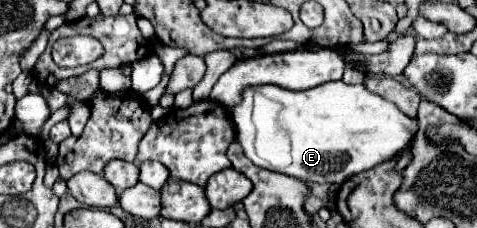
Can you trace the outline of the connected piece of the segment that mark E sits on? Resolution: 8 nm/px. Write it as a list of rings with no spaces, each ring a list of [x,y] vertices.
[[[329,82],[317,88],[289,92],[287,88],[277,88],[275,84],[265,84],[259,88],[263,96],[279,104],[275,116],[275,150],[273,166],[259,158],[253,148],[255,128],[251,122],[253,110],[253,88],[245,88],[241,102],[229,108],[229,116],[235,126],[235,140],[243,146],[243,152],[259,168],[281,172],[303,182],[335,184],[341,186],[349,176],[369,170],[405,150],[405,146],[417,134],[417,120],[405,116],[397,106],[385,98],[369,92],[363,84]]]

